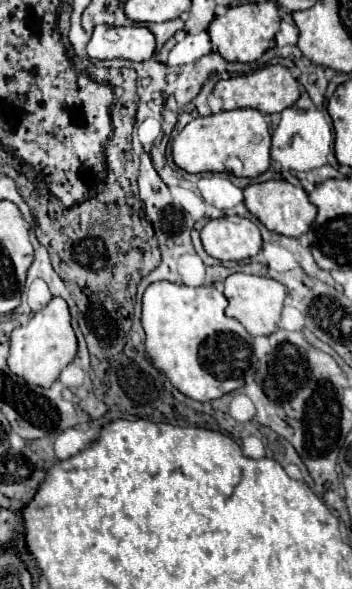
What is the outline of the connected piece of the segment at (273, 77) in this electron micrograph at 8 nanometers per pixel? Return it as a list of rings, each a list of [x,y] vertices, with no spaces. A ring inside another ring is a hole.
[[[272,65],[272,67],[260,69],[252,75],[242,75],[236,79],[216,83],[214,95],[222,99],[222,109],[226,109],[226,111],[230,111],[230,109],[256,109],[260,113],[280,113],[298,101],[300,87],[298,87],[298,81],[290,75],[290,71],[286,67]]]

